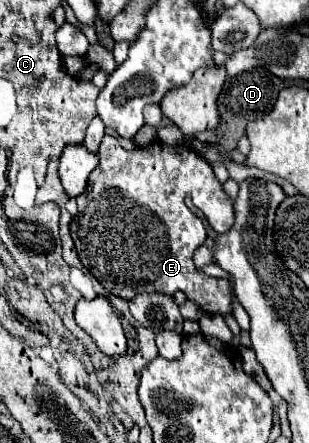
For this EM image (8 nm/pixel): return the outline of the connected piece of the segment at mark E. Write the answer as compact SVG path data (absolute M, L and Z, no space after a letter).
M104 135L98 157L100 163L92 171L86 191L76 199L78 215L70 223L70 233L82 265L100 281L108 293L116 297L130 301L140 293L172 295L174 291L182 291L190 301L200 305L204 313L230 315L232 283L228 279L208 277L192 263L192 253L206 239L206 227L204 221L186 207L186 195L192 197L194 207L202 211L208 225L214 225L216 233L226 233L234 223L232 199L222 191L210 163L188 145L166 145L154 141L146 147L126 151L118 145L116 137L110 135Z

